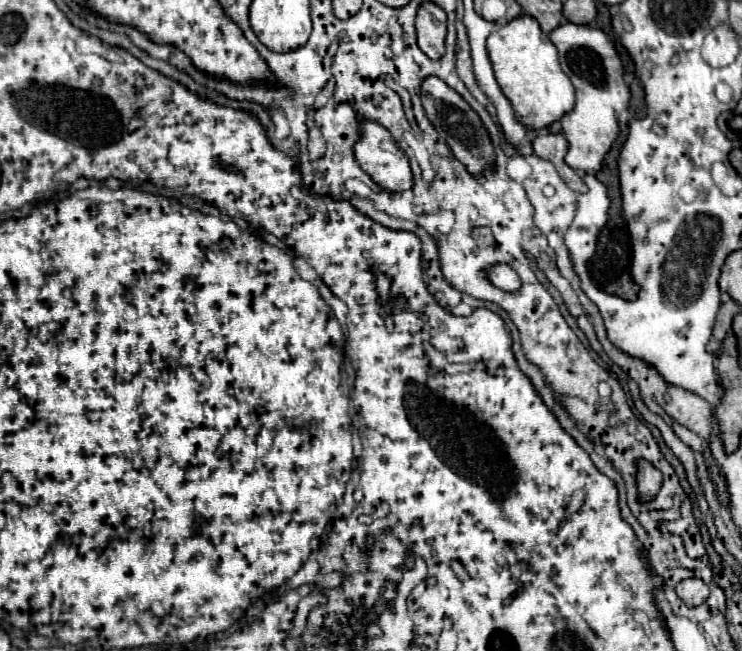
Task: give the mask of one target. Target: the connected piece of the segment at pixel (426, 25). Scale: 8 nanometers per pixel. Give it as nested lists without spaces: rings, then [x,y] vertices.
[[[424,1],[416,13],[416,35],[418,47],[430,57],[440,59],[444,53],[444,39],[446,39],[446,13],[436,3]]]

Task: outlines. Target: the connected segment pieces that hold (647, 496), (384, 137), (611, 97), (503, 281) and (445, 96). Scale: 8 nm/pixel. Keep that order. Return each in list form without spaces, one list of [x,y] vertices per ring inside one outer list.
[[[636,459],[636,483],[638,483],[638,499],[642,503],[652,501],[662,487],[662,471],[656,469],[646,459]]]
[[[366,121],[362,139],[354,147],[354,155],[360,167],[390,193],[404,193],[414,187],[414,177],[410,169],[408,155],[398,147],[398,153],[384,151],[382,141],[392,141],[390,133],[376,123]]]
[[[564,23],[550,33],[550,41],[560,53],[562,71],[576,89],[576,105],[562,117],[562,131],[570,143],[566,163],[572,169],[596,173],[618,135],[618,115],[630,101],[630,91],[622,79],[620,57],[604,31],[586,25]]]
[[[496,263],[490,269],[486,269],[486,277],[494,287],[498,287],[506,293],[516,293],[522,287],[518,273],[506,263]]]
[[[426,77],[420,83],[420,97],[422,97],[422,107],[426,111],[426,117],[436,127],[436,131],[446,139],[456,159],[462,161],[474,177],[482,177],[484,169],[492,167],[494,163],[494,149],[486,129],[482,127],[482,123],[478,125],[478,115],[472,111],[472,107],[438,77]]]

